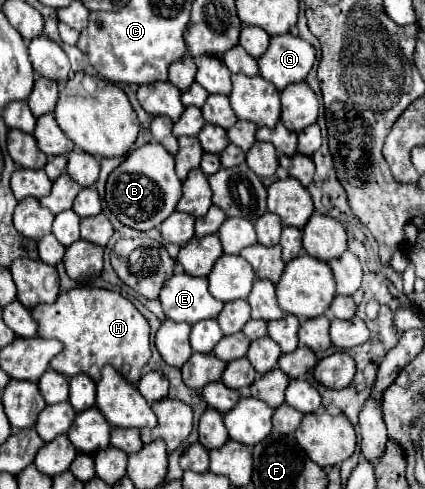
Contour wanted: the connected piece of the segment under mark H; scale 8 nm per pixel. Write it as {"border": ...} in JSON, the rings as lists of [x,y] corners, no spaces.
{"border":[[[92,286],[74,288],[62,292],[54,304],[40,304],[32,308],[32,318],[38,322],[40,338],[56,338],[64,344],[64,350],[52,358],[50,368],[66,378],[72,378],[74,374],[88,374],[94,382],[100,382],[102,366],[110,364],[130,384],[136,384],[142,376],[142,368],[150,360],[148,320],[118,292]]]}

